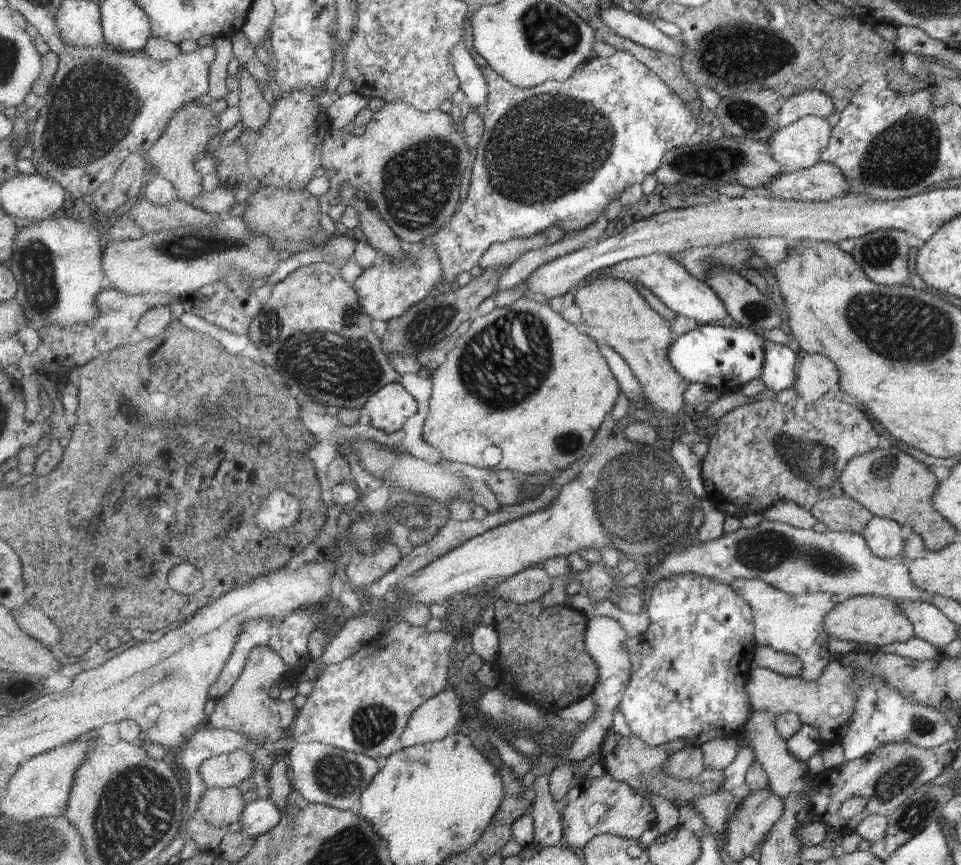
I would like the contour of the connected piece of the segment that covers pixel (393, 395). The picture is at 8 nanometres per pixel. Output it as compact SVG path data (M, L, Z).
M391 383L382 388L365 407L373 426L389 434L403 430L406 422L420 412L417 398L400 383Z

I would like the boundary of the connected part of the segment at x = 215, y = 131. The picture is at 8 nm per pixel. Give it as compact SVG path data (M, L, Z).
M196 103L187 105L168 126L158 144L146 154L151 173L168 178L174 184L179 198L190 205L196 206L207 192L204 188L204 178L198 172L196 163L200 157L210 151L211 145L220 137L220 124L219 116L213 112L211 106Z

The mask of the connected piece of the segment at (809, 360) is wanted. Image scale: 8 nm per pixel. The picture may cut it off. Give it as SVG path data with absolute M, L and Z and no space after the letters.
M807 353L796 370L794 388L808 403L815 403L839 385L840 376L836 366L826 356Z

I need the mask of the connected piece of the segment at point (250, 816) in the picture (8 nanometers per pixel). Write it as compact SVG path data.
M261 799L250 803L242 820L242 831L258 838L277 828L284 819L283 814L273 799Z

